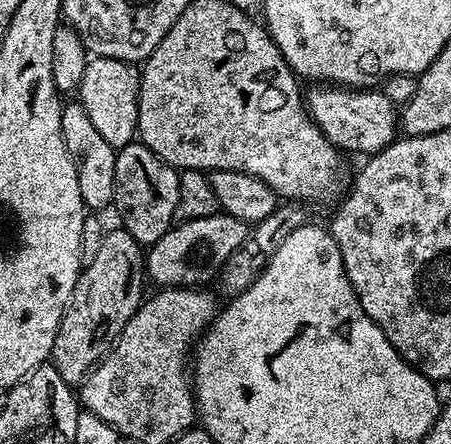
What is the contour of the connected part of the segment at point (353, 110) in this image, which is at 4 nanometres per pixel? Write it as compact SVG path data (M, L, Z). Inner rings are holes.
M312 87L316 89L307 90L306 104L308 106L308 114L312 116L312 121L322 131L322 135L326 135L326 139L330 139L330 143L339 147L341 150L349 149L352 153L364 153L363 155L371 155L379 153L381 149L385 149L391 145L398 137L398 109L397 106L390 103L390 99L386 99L383 91L345 91L340 87Z

